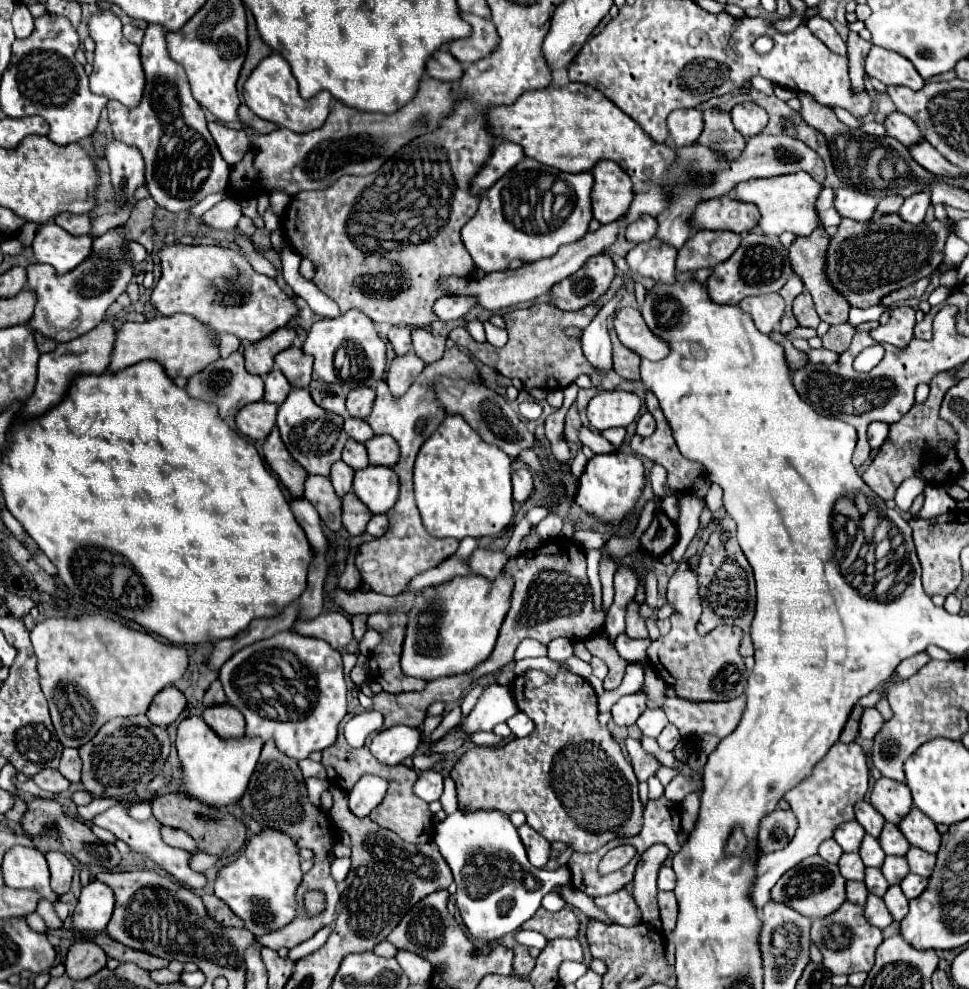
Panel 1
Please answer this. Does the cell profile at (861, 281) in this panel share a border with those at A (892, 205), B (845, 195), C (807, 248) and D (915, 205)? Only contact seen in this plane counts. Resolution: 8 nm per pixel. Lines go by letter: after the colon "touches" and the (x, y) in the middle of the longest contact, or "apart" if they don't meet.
A: touches (888, 214)
B: touches (856, 220)
C: touches (829, 277)
D: touches (908, 222)

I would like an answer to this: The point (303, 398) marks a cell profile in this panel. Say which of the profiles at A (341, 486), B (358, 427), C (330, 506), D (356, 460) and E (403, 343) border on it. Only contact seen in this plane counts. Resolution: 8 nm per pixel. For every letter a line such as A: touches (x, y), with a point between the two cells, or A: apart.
A: touches (332, 465)
B: touches (343, 428)
C: touches (318, 474)
D: touches (342, 448)
E: apart

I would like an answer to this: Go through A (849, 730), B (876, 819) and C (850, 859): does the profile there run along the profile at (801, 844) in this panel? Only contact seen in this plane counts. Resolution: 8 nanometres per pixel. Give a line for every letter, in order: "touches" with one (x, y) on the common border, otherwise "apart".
A: touches (845, 742)
B: touches (853, 808)
C: apart

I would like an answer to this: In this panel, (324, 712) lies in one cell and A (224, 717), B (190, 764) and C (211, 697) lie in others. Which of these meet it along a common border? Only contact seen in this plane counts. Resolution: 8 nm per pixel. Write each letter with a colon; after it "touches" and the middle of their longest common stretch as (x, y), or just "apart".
A: touches (241, 714)
B: touches (254, 737)
C: touches (222, 688)

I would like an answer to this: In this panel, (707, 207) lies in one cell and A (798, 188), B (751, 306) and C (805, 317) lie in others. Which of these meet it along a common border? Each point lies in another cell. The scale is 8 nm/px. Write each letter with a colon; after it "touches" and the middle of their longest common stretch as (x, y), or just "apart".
A: touches (748, 202)
B: apart
C: apart

